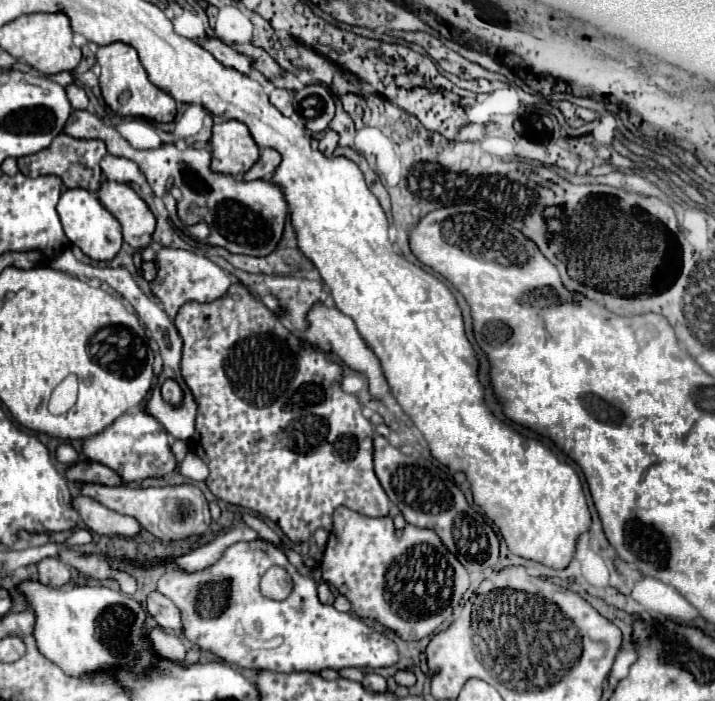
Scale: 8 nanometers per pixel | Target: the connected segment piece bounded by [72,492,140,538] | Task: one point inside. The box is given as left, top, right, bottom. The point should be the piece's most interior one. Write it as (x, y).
(98, 518)

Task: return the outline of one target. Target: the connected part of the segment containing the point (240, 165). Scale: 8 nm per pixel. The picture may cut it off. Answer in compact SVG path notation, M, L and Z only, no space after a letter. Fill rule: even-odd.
M238 120L216 122L212 126L210 168L220 174L244 174L258 160L260 148L248 128Z

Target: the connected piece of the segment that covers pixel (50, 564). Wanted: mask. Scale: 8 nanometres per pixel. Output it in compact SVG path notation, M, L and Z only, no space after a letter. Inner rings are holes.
M44 558L38 564L38 580L46 586L64 586L70 580L70 568L58 558Z

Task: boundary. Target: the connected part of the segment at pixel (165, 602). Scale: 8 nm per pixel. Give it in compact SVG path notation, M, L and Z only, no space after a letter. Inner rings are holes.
M152 592L148 596L148 614L166 630L182 630L182 618L180 618L180 612L178 608L174 606L172 600L168 600L166 596L158 594L158 592Z

